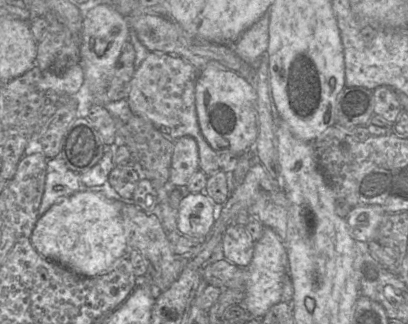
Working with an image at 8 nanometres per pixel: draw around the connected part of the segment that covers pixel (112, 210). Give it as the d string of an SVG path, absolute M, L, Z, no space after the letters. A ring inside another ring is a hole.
M81 190L58 200L38 218L29 240L41 256L85 278L106 270L116 259L125 257L128 250L120 201L92 190Z

